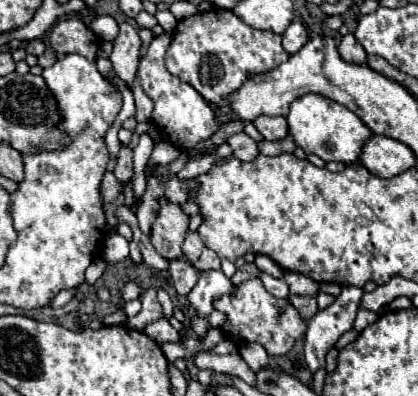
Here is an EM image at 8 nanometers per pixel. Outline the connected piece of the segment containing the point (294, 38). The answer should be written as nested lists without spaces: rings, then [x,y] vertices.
[[[290,23],[290,27],[282,35],[282,47],[290,55],[300,51],[306,41],[308,41],[308,35],[306,35],[306,29],[304,29],[302,23]]]

